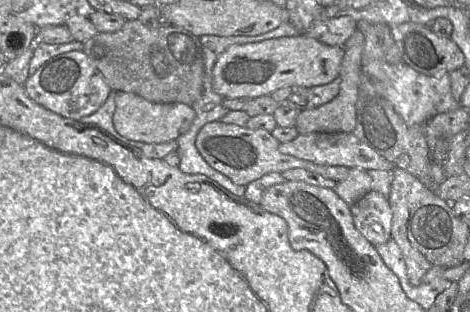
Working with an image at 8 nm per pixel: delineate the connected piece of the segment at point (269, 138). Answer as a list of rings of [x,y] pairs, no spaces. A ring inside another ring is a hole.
[[[220,121],[205,124],[198,132],[195,140],[195,146],[203,159],[212,168],[240,186],[246,186],[265,174],[272,172],[282,173],[294,168],[317,173],[335,182],[343,181],[348,176],[349,168],[347,167],[318,165],[292,155],[283,154],[278,150],[279,145],[280,142],[264,129],[249,129]]]

